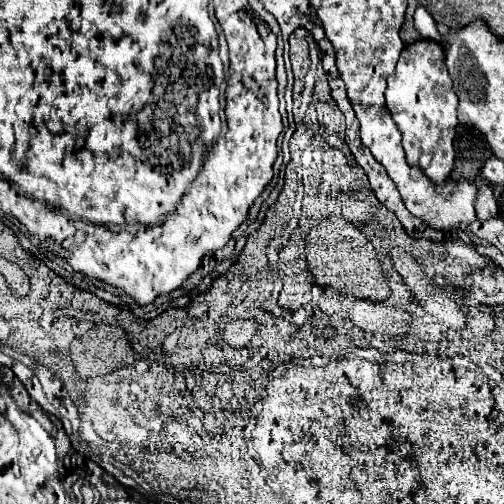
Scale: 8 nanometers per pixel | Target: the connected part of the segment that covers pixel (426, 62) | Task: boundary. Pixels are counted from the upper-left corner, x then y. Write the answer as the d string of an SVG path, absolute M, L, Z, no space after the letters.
M416 40L404 46L396 72L388 78L386 106L402 132L408 164L419 166L430 180L442 184L454 166L458 96L452 90L452 78L444 64L444 50L436 40Z

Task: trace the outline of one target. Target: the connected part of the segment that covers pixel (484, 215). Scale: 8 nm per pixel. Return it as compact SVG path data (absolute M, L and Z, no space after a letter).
M486 184L480 186L478 200L476 200L476 212L478 212L478 220L490 220L490 218L498 216L496 198L492 194L492 188L488 188Z

